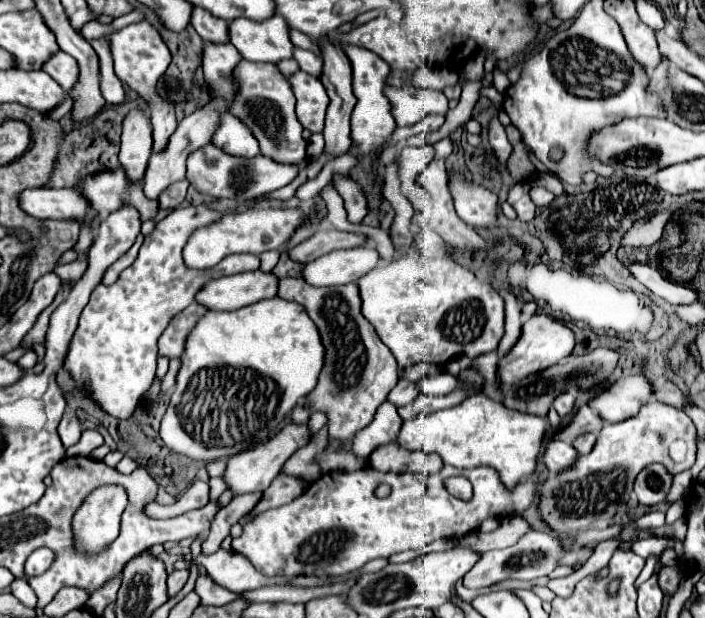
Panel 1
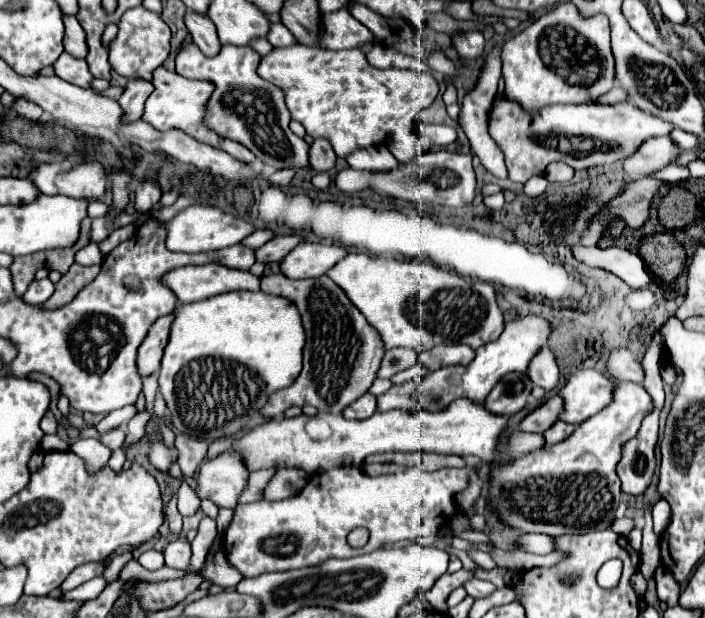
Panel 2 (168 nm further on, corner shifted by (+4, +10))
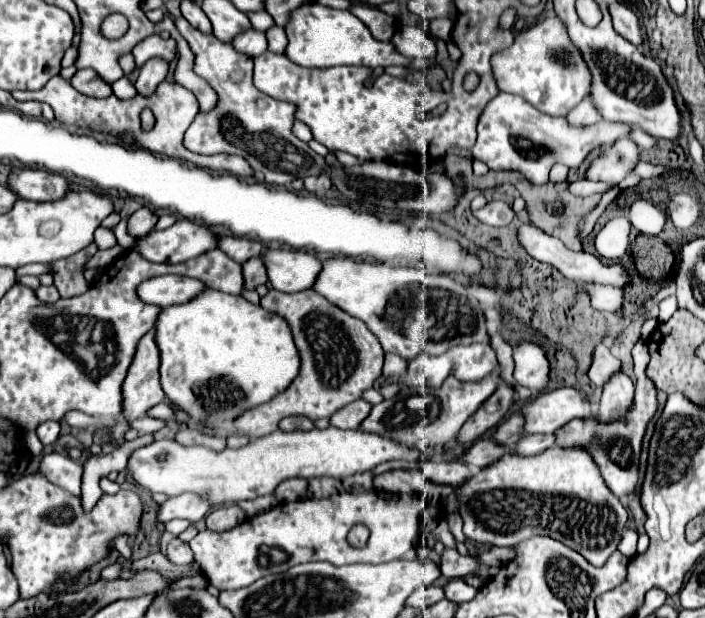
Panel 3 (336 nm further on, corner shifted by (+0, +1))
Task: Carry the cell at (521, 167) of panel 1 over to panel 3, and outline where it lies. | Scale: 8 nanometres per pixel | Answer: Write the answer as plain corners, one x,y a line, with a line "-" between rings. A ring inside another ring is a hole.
498,93
480,115
478,141
470,155
484,161
492,171
518,171
532,185
546,185
554,163
578,169
588,153
602,145
614,145
620,137
628,137
632,127
626,123
600,121
588,127
574,127
566,117
550,117
528,105
522,97

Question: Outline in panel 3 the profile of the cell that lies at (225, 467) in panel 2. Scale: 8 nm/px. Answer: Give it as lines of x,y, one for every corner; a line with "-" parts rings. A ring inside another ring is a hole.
182,493
178,497
172,497
160,505
158,521
168,523
170,519
188,519
192,523
206,517
206,513
212,509
212,503
204,495
196,493

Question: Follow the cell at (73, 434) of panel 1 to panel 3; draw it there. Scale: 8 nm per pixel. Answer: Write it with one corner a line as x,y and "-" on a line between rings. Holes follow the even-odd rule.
44,421
36,427
36,433
44,445
52,445
60,435
60,423
56,421

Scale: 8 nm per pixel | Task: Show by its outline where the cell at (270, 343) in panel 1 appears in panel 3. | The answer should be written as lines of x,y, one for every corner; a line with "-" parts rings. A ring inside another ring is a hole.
214,289
204,291
196,301
164,307
156,323
156,343
160,345
160,381
166,399
190,419
198,419
204,427
232,423
242,413
268,403
300,373
300,353
284,317
276,317
276,313
262,309
262,305
252,305
242,295

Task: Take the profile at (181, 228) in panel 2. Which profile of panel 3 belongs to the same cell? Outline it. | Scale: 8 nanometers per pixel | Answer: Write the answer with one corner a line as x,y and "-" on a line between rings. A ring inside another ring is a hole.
178,219
172,227
168,227
164,231
152,231
148,237
138,239
138,243
134,247
140,249
140,253
144,253
144,257
148,257
150,261
156,261
156,263
184,263
188,259
200,257
200,255
216,249
218,237
204,225
196,225
190,219

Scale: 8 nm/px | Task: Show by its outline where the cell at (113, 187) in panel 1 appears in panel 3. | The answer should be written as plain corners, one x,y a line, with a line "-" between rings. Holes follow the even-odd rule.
44,169
12,171
8,187
16,191
20,199
28,201
58,201
70,191
70,185
62,175
48,173

